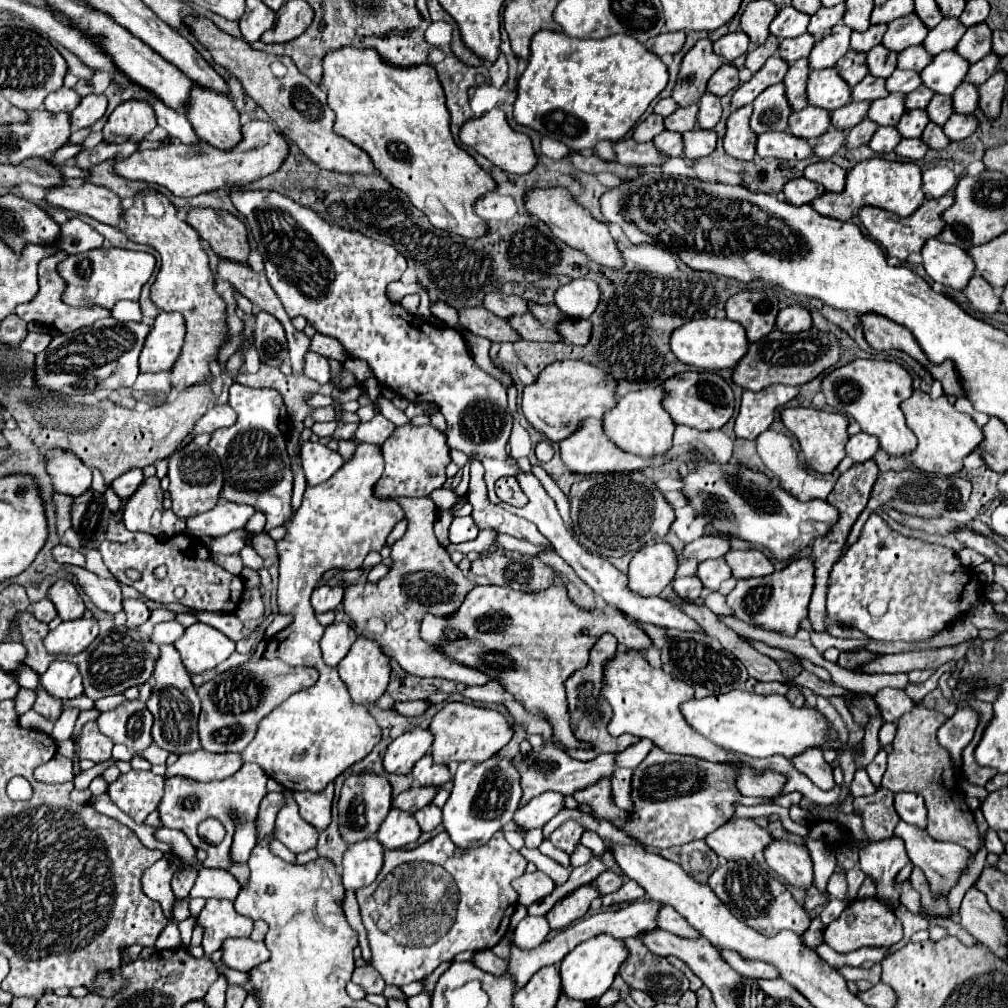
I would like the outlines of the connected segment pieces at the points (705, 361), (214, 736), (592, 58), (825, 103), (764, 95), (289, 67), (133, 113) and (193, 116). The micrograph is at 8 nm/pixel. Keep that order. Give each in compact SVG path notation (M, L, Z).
M694 319L670 335L670 351L686 365L692 365L700 371L716 371L716 369L732 369L734 363L746 353L748 339L744 327L730 319Z
M270 659L248 661L240 667L232 667L216 675L212 681L204 683L198 689L198 697L202 701L202 713L198 721L198 735L202 749L212 753L242 751L244 745L252 741L260 717L268 715L292 693L312 687L316 679L318 673L312 667L290 667L284 665L282 661L270 661Z
M540 31L532 37L528 67L518 79L514 121L552 135L572 151L594 149L602 139L622 139L666 85L668 69L660 57L628 35L596 41Z
M836 67L810 73L808 105L834 111L850 101L852 101L852 87L836 73Z
M784 83L770 85L764 89L752 103L754 113L750 119L750 127L760 135L766 131L786 131L788 117L792 115L792 107L786 99Z
M188 17L190 29L194 37L212 53L214 61L222 67L226 67L244 87L244 91L270 115L270 119L276 123L278 131L294 141L298 149L314 161L320 169L338 171L338 173L362 173L372 175L380 173L374 165L368 153L352 145L348 139L336 135L332 131L334 113L326 103L326 93L320 89L320 85L312 83L308 77L304 77L292 59L288 57L276 57L262 51L252 49L244 39L236 39L222 29L218 29L212 21L204 17Z
M124 101L108 117L104 125L106 143L124 143L124 141L142 141L156 127L154 109L146 101Z
M192 85L188 109L184 111L202 141L218 149L232 149L232 145L240 141L238 111L226 95L210 91L202 85Z

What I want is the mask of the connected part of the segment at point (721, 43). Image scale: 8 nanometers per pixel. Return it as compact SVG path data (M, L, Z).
M736 31L736 33L724 35L716 41L714 53L724 57L724 61L734 61L736 57L740 57L748 51L748 45L750 45L750 37L744 31Z

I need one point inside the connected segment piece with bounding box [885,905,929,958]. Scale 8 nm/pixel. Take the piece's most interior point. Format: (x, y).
(912, 923)

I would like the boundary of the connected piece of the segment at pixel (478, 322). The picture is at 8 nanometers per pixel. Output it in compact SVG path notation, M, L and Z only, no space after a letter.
M464 307L458 309L458 319L464 329L468 329L474 335L486 337L490 341L516 341L518 335L514 329L510 329L508 321L502 317L496 317L488 309L480 307Z

